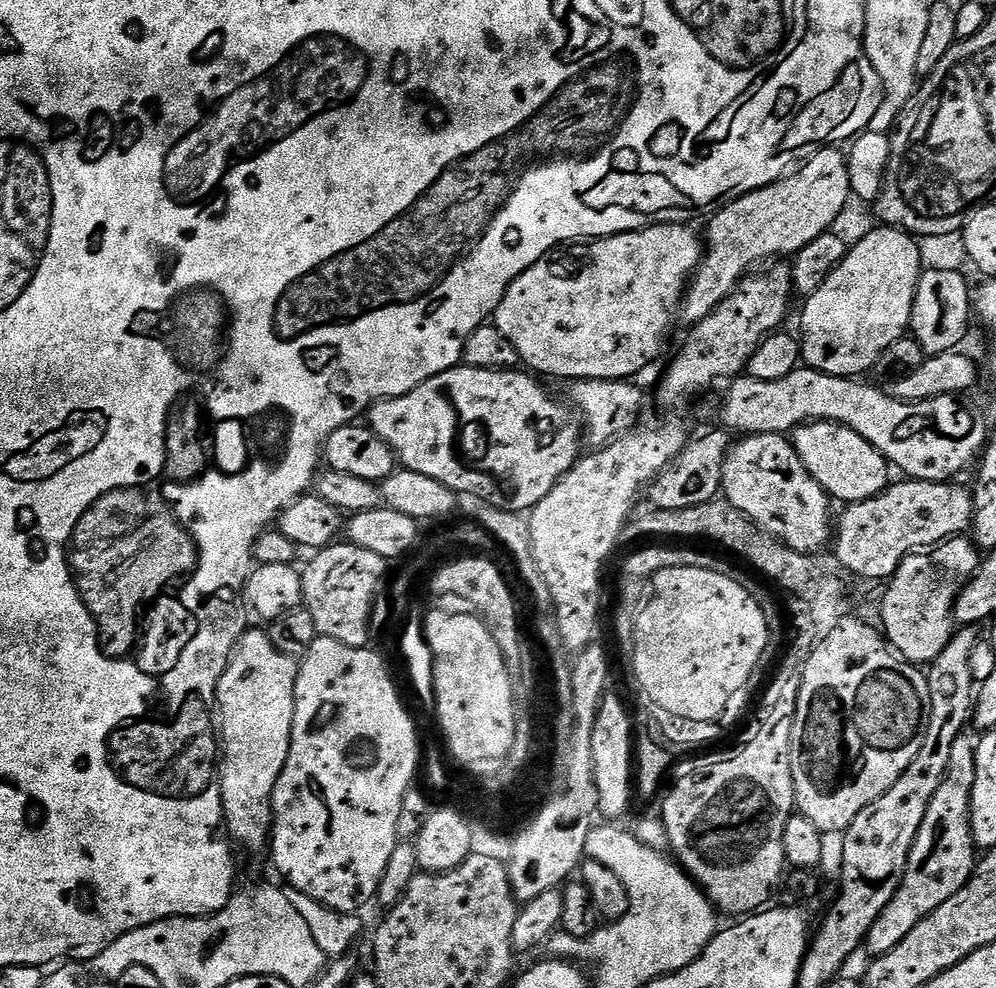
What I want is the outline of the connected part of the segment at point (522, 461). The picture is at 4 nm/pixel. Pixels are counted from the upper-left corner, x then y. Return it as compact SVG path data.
M457 366L438 374L434 378L430 378L426 382L422 382L422 386L410 390L410 394L399 396L393 400L379 400L377 404L368 409L366 424L378 438L382 438L382 442L386 442L386 446L392 448L392 453L396 455L397 461L407 471L426 474L426 478L434 478L438 482L442 482L457 494L476 496L480 500L486 501L487 504L492 504L495 508L504 508L508 512L524 514L535 508L538 502L542 502L542 498L546 498L546 494L550 494L550 490L554 490L554 486L558 481L575 466L577 460L581 459L582 456L582 451L580 452L582 424L577 413L567 403L561 402L559 404L539 382L541 383L535 375L524 370L497 370L494 368Z

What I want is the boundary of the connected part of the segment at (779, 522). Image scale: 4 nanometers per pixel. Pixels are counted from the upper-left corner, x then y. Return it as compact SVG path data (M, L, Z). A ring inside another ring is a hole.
M762 434L737 439L724 459L723 499L734 505L743 515L749 516L764 532L775 536L786 546L799 552L817 554L829 547L834 536L834 512L830 497L824 487L806 470L802 458L796 452L796 445L787 435Z

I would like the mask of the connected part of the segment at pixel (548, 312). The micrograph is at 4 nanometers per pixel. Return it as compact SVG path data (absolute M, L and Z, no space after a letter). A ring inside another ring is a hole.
M652 224L649 228L640 228L637 232L619 232L616 236L601 236L599 238L593 238L587 242L572 242L567 246L561 246L553 251L546 253L541 260L534 262L534 266L530 266L525 270L522 275L519 276L516 281L506 290L506 294L502 298L502 302L494 313L494 323L498 330L502 330L502 334L506 334L506 338L510 338L510 346L514 346L514 350L518 350L520 355L520 364L525 369L531 370L533 373L539 374L541 377L544 376L557 376L558 379L564 380L563 382L571 382L574 380L622 380L627 381L629 378L636 378L640 371L643 370L647 364L652 364L660 355L664 352L664 343L668 340L668 331L672 328L672 323L675 322L676 316L678 320L678 313L682 308L682 301L684 299L685 291L690 283L690 277L695 273L696 269L699 268L701 260L704 259L705 245L691 232L691 227L682 224Z

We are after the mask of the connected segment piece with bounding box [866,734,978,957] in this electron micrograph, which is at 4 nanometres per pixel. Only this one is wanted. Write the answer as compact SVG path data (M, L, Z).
M962 734L954 742L954 751L950 754L950 766L944 775L942 786L938 786L938 794L930 798L930 806L926 810L926 818L922 818L922 826L916 835L914 846L910 850L910 858L906 866L906 874L900 889L890 898L886 910L882 910L880 917L868 932L866 948L872 951L873 957L884 956L922 918L926 918L946 898L954 898L962 886L976 871L978 863L978 849L972 843L972 825L970 823L970 802L974 790L974 774L976 773L976 745L977 737Z

